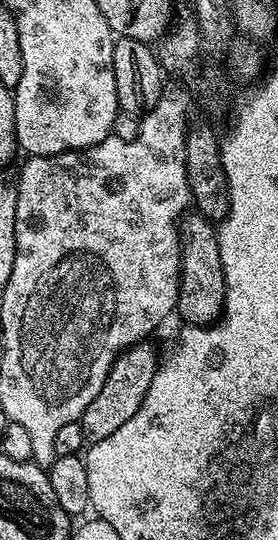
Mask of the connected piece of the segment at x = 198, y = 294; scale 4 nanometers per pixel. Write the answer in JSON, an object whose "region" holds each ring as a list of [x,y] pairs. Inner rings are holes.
{"region":[[[189,211],[179,222],[179,232],[181,234],[181,282],[177,296],[176,316],[181,316],[186,326],[214,324],[225,311],[225,268],[214,222],[200,211]]]}

